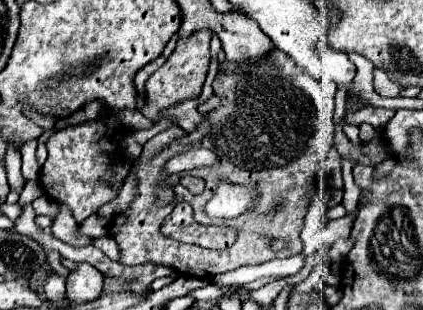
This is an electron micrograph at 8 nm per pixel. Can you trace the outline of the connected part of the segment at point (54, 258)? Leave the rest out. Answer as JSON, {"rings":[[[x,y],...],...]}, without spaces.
{"rings":[[[51,251],[47,254],[47,260],[51,267],[55,269],[55,271],[57,271],[57,273],[59,273],[63,279],[67,279],[67,275],[65,275],[65,273],[69,273],[69,269],[61,265],[60,258],[61,256],[58,251]]]}

